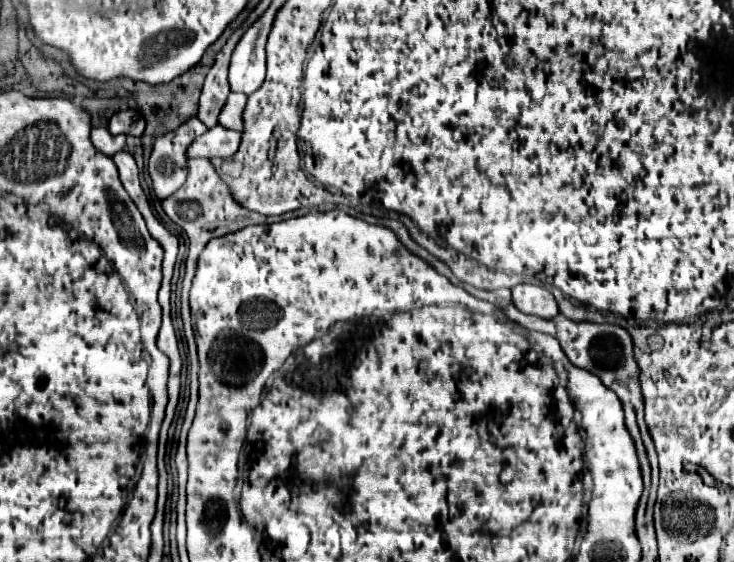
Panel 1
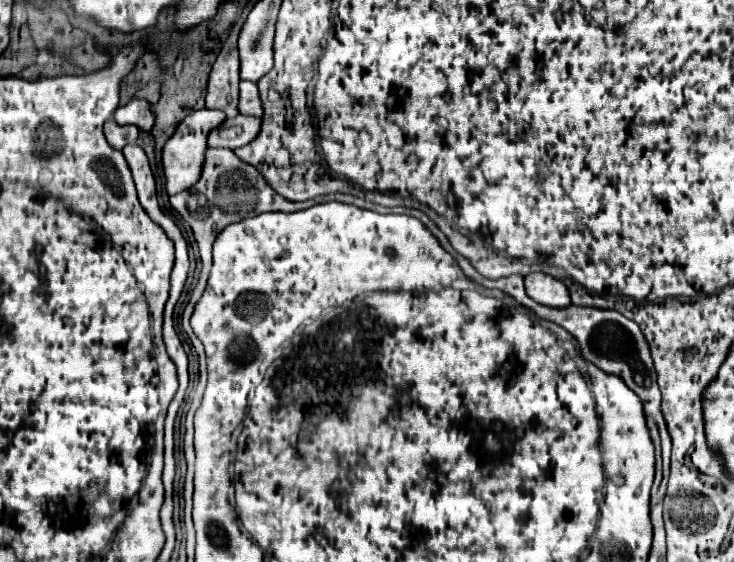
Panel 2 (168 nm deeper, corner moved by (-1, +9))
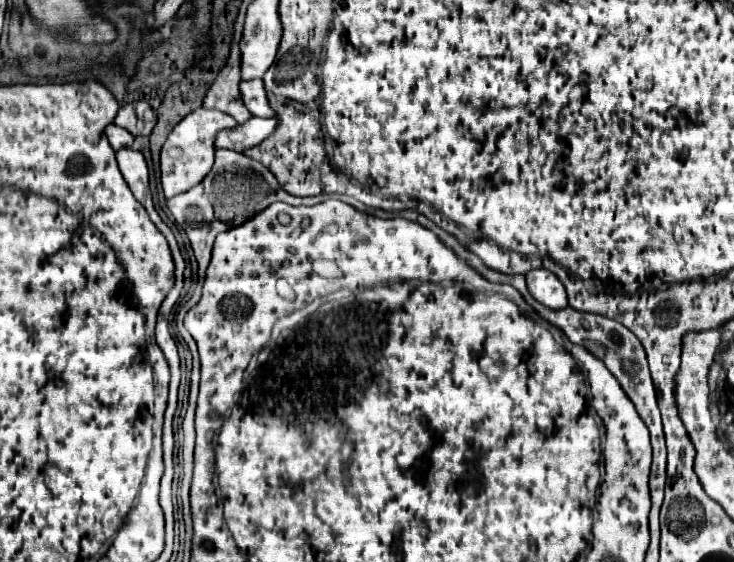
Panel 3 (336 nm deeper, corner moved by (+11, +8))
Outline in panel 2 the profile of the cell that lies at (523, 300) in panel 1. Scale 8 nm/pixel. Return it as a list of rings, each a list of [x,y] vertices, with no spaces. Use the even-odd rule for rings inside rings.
[[[528,273],[524,277],[526,293],[534,301],[548,305],[548,307],[568,307],[570,295],[562,281],[546,275],[546,273]]]

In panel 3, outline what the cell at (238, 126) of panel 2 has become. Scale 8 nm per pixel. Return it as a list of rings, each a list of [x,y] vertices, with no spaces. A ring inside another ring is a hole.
[[[252,118],[246,124],[236,126],[236,130],[222,130],[216,136],[216,148],[228,148],[236,152],[244,152],[246,148],[258,146],[266,140],[278,126],[278,118]]]

